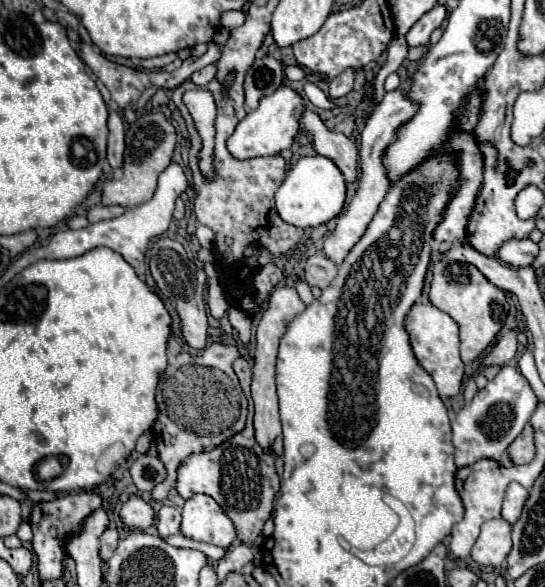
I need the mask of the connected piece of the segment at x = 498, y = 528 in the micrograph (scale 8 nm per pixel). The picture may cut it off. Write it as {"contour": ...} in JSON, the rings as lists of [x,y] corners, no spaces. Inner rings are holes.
{"contour":[[[491,519],[481,525],[481,535],[473,545],[471,557],[481,565],[501,567],[511,553],[511,523],[499,519]]]}

